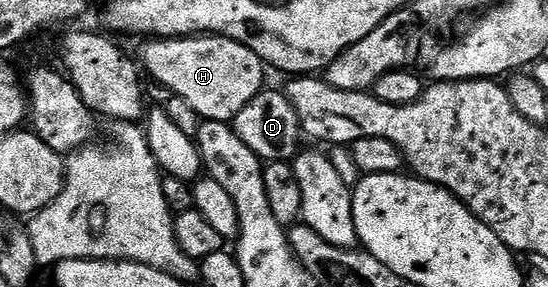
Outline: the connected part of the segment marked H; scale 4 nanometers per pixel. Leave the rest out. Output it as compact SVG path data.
M186 36L183 38L154 38L144 43L146 46L141 50L140 65L143 67L144 73L153 77L152 81L158 86L165 86L171 92L175 92L175 96L183 96L183 100L187 100L187 104L191 104L191 108L197 113L198 118L208 120L210 122L227 122L232 123L235 116L239 116L239 112L243 112L243 108L247 108L247 104L251 104L251 100L255 100L255 96L266 89L265 73L267 67L255 52L251 52L251 48L247 48L243 44L239 44L230 38L220 36Z

